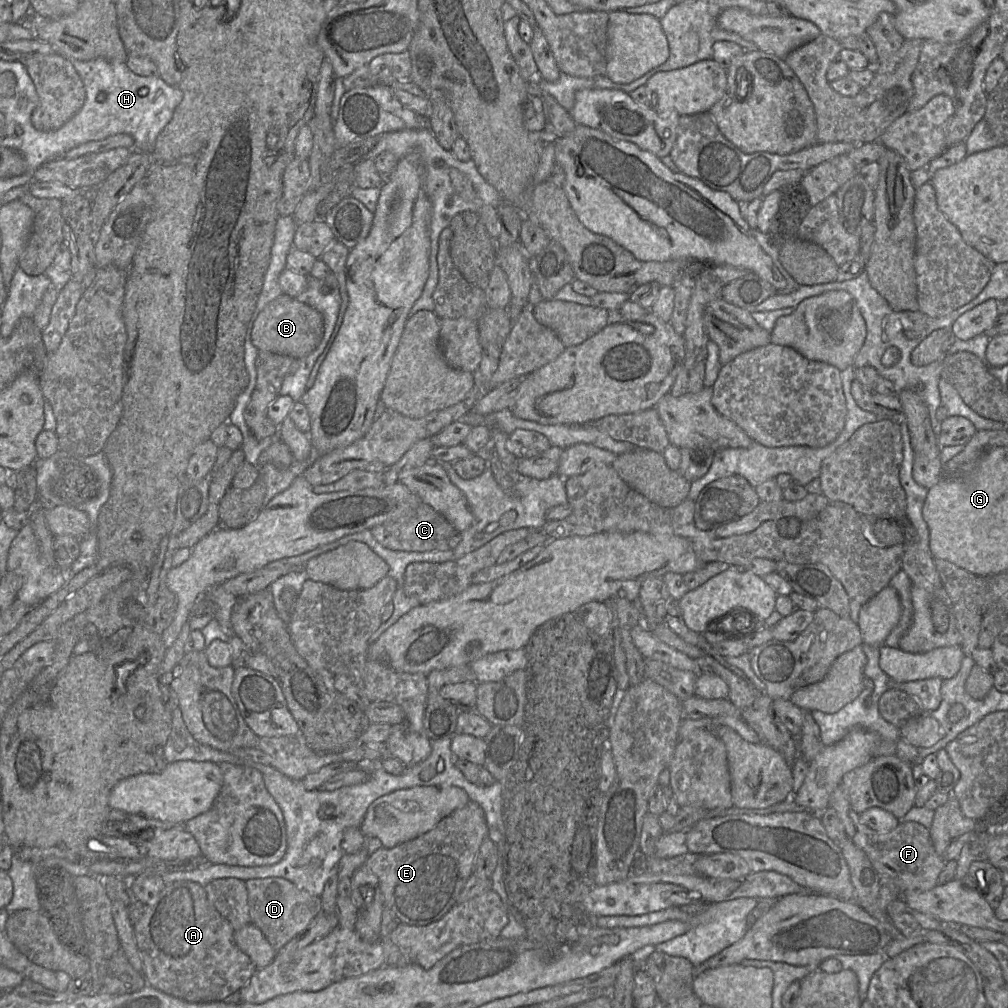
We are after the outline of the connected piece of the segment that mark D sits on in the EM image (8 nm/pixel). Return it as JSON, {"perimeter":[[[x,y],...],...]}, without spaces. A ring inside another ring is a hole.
{"perimeter":[[[282,877],[256,878],[246,881],[248,904],[252,923],[257,926],[274,950],[279,951],[287,942],[301,933],[322,912],[320,897],[298,889]]]}

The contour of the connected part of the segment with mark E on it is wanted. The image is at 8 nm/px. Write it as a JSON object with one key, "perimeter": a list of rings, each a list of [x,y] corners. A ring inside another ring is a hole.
{"perimeter":[[[469,800],[464,807],[443,818],[433,829],[421,836],[393,848],[381,847],[369,854],[364,866],[378,877],[383,905],[396,914],[399,922],[426,926],[441,919],[456,904],[459,894],[474,872],[478,851],[488,831],[483,809]]]}

